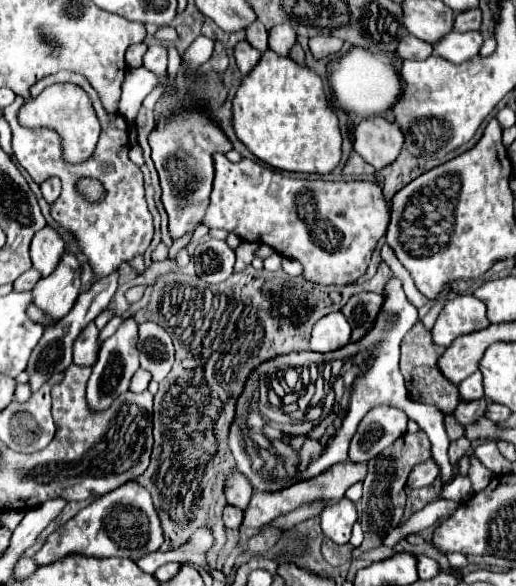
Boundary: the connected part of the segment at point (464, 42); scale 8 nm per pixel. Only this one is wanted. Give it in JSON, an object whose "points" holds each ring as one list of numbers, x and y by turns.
{"points":[[452,31,442,41,438,41,434,45,434,51,440,57,452,61,452,63,464,63,464,61,478,55,482,41,484,39,478,31,476,33,456,33,456,31]]}

